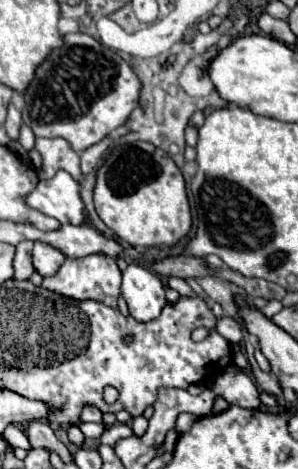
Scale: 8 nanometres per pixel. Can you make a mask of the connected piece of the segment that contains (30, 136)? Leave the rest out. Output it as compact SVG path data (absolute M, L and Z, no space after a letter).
M22 126L22 130L20 130L20 144L22 144L22 148L26 152L30 152L34 148L34 140L36 140L34 132L28 126Z

